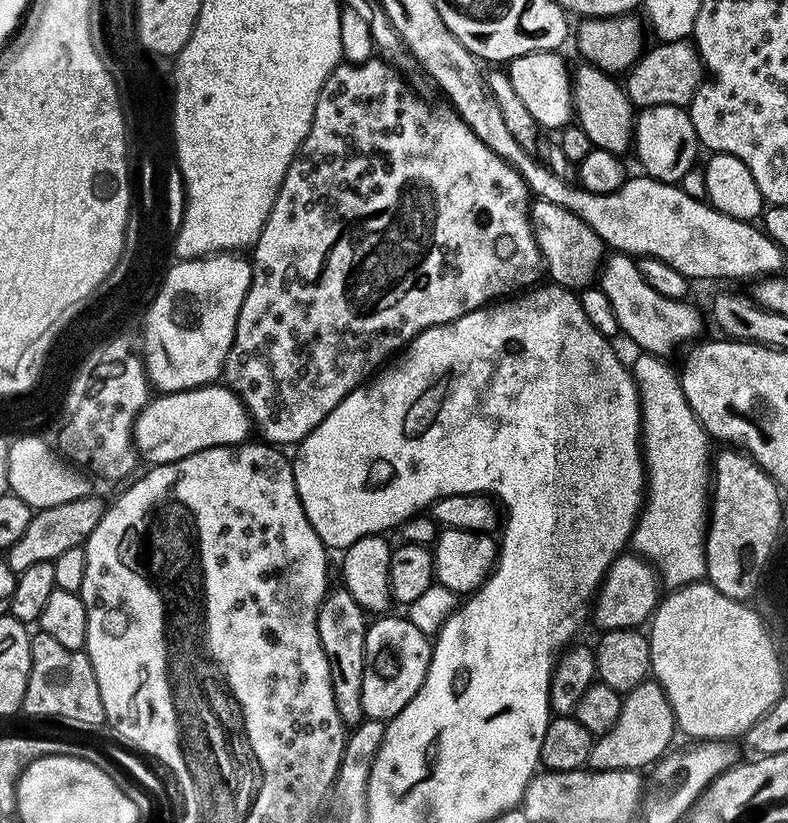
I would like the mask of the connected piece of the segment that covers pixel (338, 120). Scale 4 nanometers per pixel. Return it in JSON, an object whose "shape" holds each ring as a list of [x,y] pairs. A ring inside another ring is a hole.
{"shape":[[[373,58],[361,64],[341,62],[336,65],[330,78],[326,78],[314,106],[310,130],[286,170],[286,178],[274,198],[266,226],[262,226],[262,234],[250,252],[252,281],[238,314],[234,342],[224,363],[222,380],[244,403],[255,431],[261,432],[264,435],[261,437],[273,446],[299,444],[306,434],[310,434],[310,430],[314,430],[314,426],[318,426],[318,422],[322,422],[322,418],[326,418],[326,414],[330,414],[330,410],[334,410],[334,406],[338,406],[338,402],[342,402],[342,398],[346,398],[346,394],[369,379],[419,332],[454,322],[462,318],[462,314],[470,314],[501,298],[523,293],[542,276],[538,242],[532,233],[532,223],[528,221],[530,191],[518,170],[490,150],[453,107],[435,108],[422,97],[415,96],[408,89],[407,82],[387,63],[391,64],[384,58]]]}

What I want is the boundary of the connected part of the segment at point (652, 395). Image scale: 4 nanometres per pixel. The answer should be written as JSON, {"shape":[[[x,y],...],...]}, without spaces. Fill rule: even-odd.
{"shape":[[[651,354],[637,355],[636,361],[631,361],[630,371],[633,380],[636,381],[636,391],[640,393],[640,439],[642,441],[642,455],[644,458],[644,466],[646,469],[646,495],[640,510],[640,515],[636,517],[636,527],[633,528],[630,537],[630,544],[635,555],[644,557],[653,568],[656,569],[659,579],[663,581],[669,589],[675,590],[682,588],[686,584],[699,581],[705,575],[704,566],[704,537],[706,535],[706,519],[710,510],[710,452],[708,456],[708,444],[710,445],[710,437],[704,431],[704,427],[698,422],[698,418],[694,414],[694,410],[690,410],[690,406],[686,402],[686,394],[682,394],[682,386],[680,385],[679,375],[675,371],[671,372],[667,368],[665,361],[661,357]]]}

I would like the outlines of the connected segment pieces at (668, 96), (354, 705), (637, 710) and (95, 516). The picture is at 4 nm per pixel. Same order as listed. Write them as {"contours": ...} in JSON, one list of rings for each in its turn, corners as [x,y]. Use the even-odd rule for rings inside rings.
{"contours":[[[[691,39],[666,40],[655,46],[657,48],[649,47],[628,69],[622,80],[624,93],[628,95],[630,102],[640,110],[654,106],[674,106],[687,109],[698,86],[704,80],[704,64],[700,61],[699,50]]],[[[343,588],[329,591],[320,604],[318,622],[319,641],[330,666],[331,686],[334,689],[335,706],[347,727],[357,726],[365,717],[362,710],[362,674],[365,666],[365,634],[368,620],[364,610]]],[[[639,684],[634,690],[627,692],[623,702],[618,722],[614,722],[614,726],[606,734],[597,736],[592,741],[587,767],[593,772],[644,770],[655,764],[673,747],[672,735],[677,735],[678,732],[676,719],[670,702],[659,684]]],[[[95,494],[83,496],[74,502],[62,502],[62,506],[39,509],[33,515],[30,526],[26,526],[26,534],[22,534],[22,538],[18,538],[18,542],[14,542],[14,546],[7,549],[6,559],[10,570],[19,574],[34,567],[37,562],[54,561],[65,550],[81,547],[94,526],[98,526],[101,515],[102,503],[100,504]]]]}

